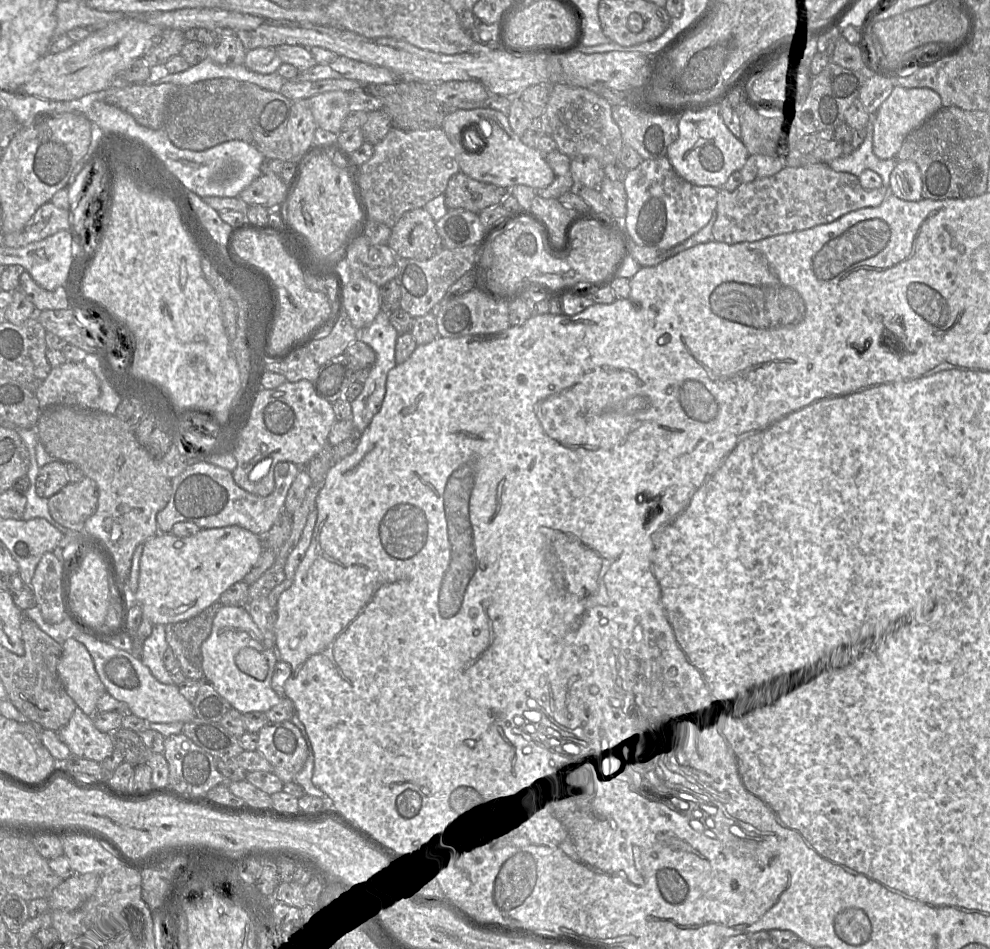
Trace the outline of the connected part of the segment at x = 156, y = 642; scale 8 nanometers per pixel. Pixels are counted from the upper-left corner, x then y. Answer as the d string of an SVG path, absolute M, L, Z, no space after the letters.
M153 625L152 633L142 643L142 663L160 683L172 685L172 676L163 663L163 655L167 649L165 625Z

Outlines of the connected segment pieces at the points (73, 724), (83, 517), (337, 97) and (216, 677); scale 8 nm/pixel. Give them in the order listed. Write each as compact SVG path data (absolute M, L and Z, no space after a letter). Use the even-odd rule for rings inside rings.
M79 707L57 734L73 756L101 763L114 751L112 734L99 731L94 726L92 716L86 715Z
M85 476L81 481L68 483L48 499L53 519L73 531L81 533L86 520L96 511L98 490L96 483Z
M330 91L308 99L308 106L318 127L338 134L350 111L349 92Z
M220 607L213 620L211 633L201 645L201 654L204 679L209 681L231 707L240 713L266 713L280 702L280 697L272 688L275 666L279 661L276 648L265 647L264 636L246 607ZM244 647L254 648L266 657L268 675L264 681L258 681L250 677L237 667L235 656Z

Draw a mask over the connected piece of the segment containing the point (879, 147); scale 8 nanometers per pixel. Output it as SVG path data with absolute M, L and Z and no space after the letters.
M895 86L876 112L873 146L875 155L882 160L896 158L906 137L941 108L941 97L929 88Z

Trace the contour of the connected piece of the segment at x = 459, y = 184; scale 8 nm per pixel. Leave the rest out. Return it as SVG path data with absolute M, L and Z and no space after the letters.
M459 171L449 180L444 192L448 209L462 208L474 213L500 204L509 190L494 184L477 181Z

